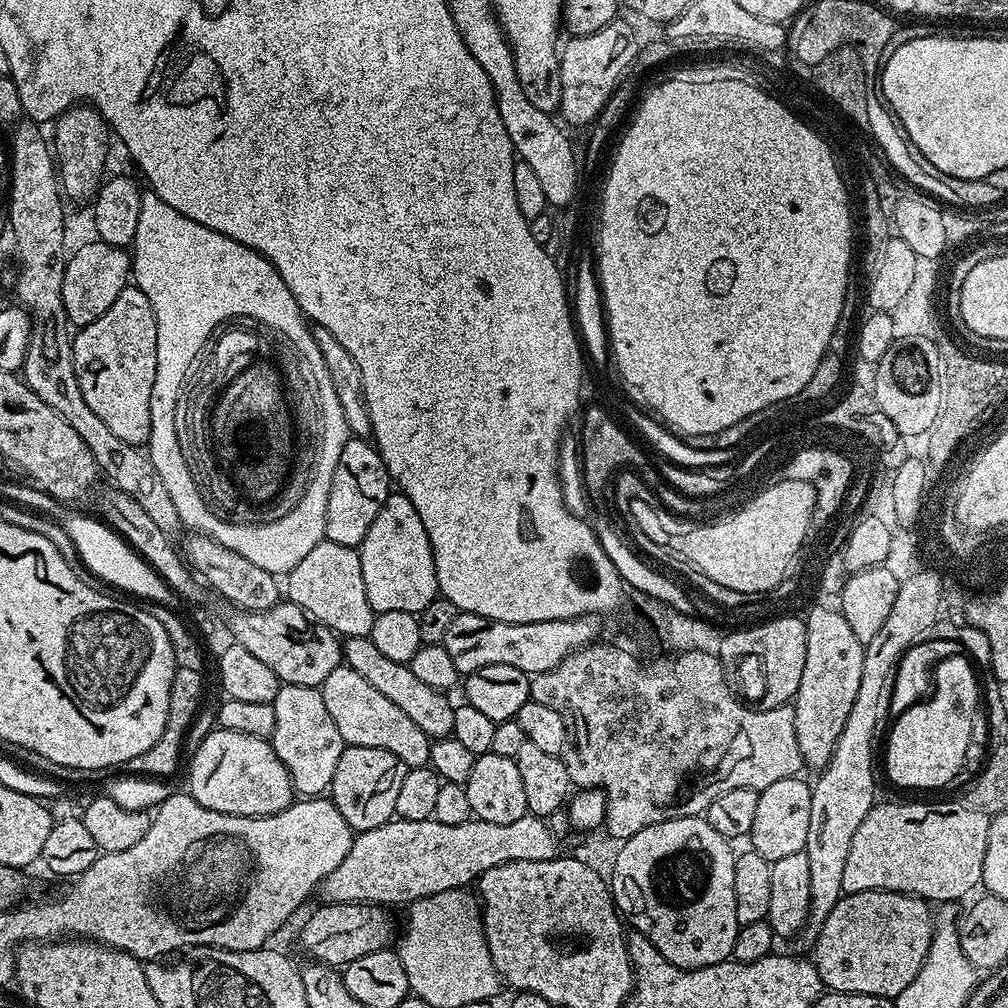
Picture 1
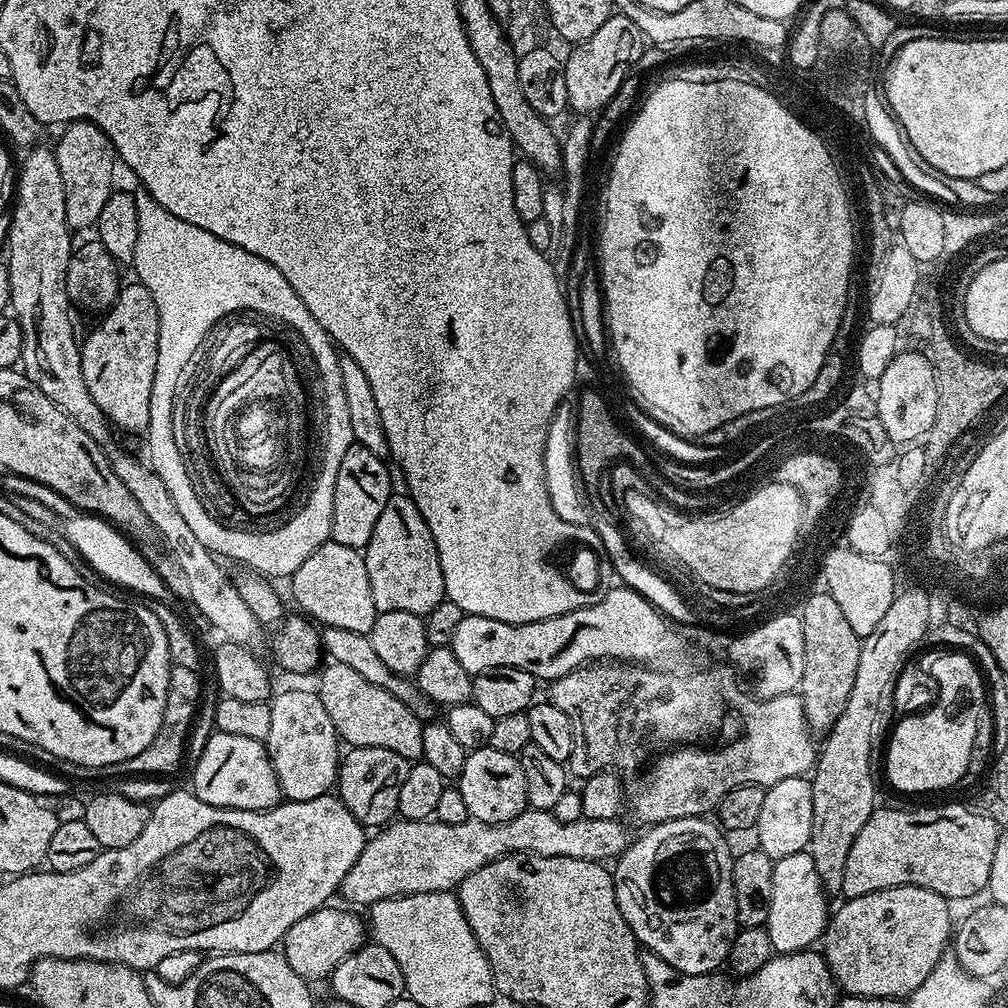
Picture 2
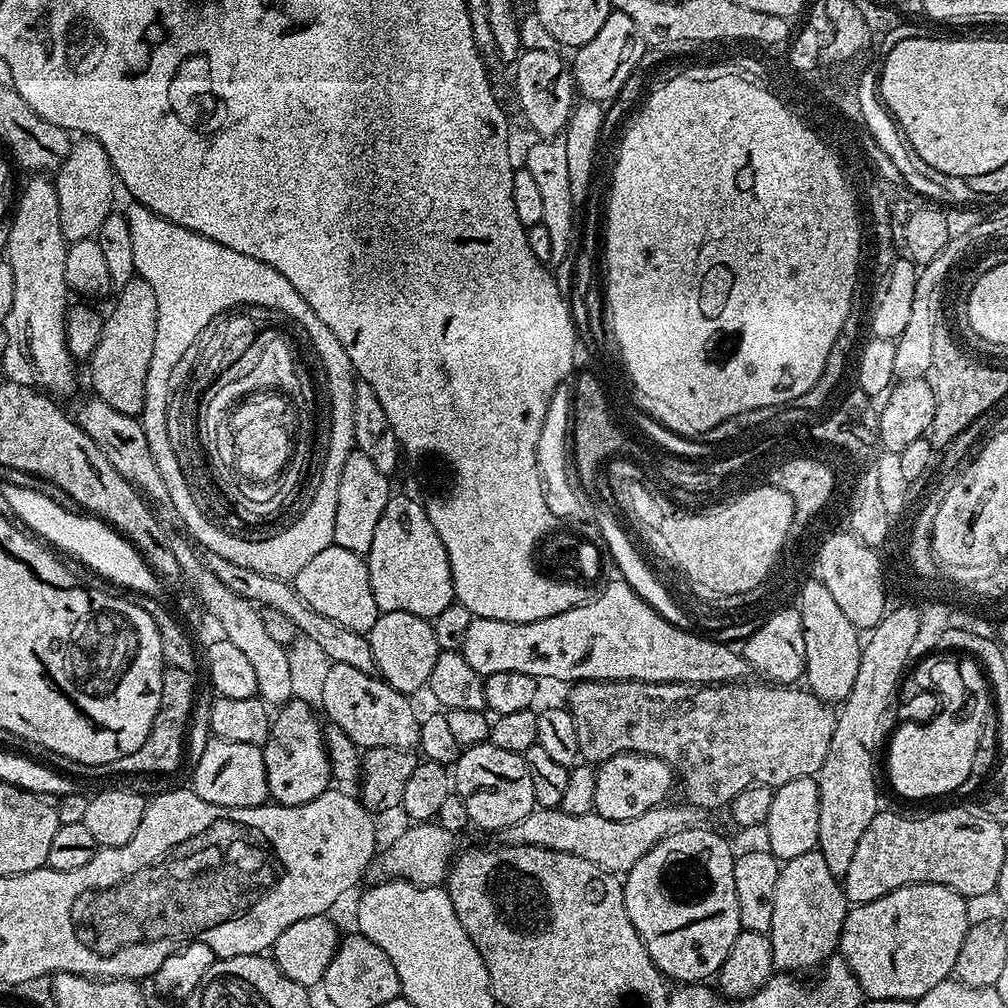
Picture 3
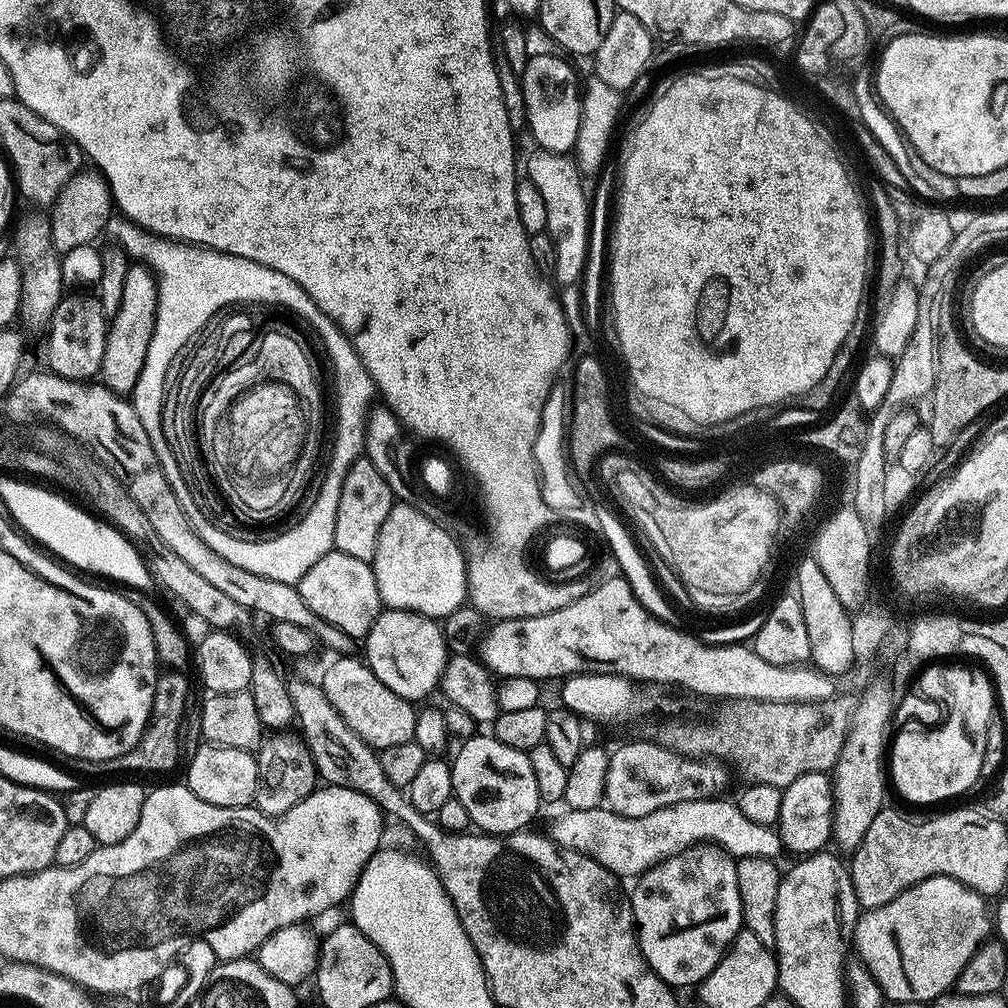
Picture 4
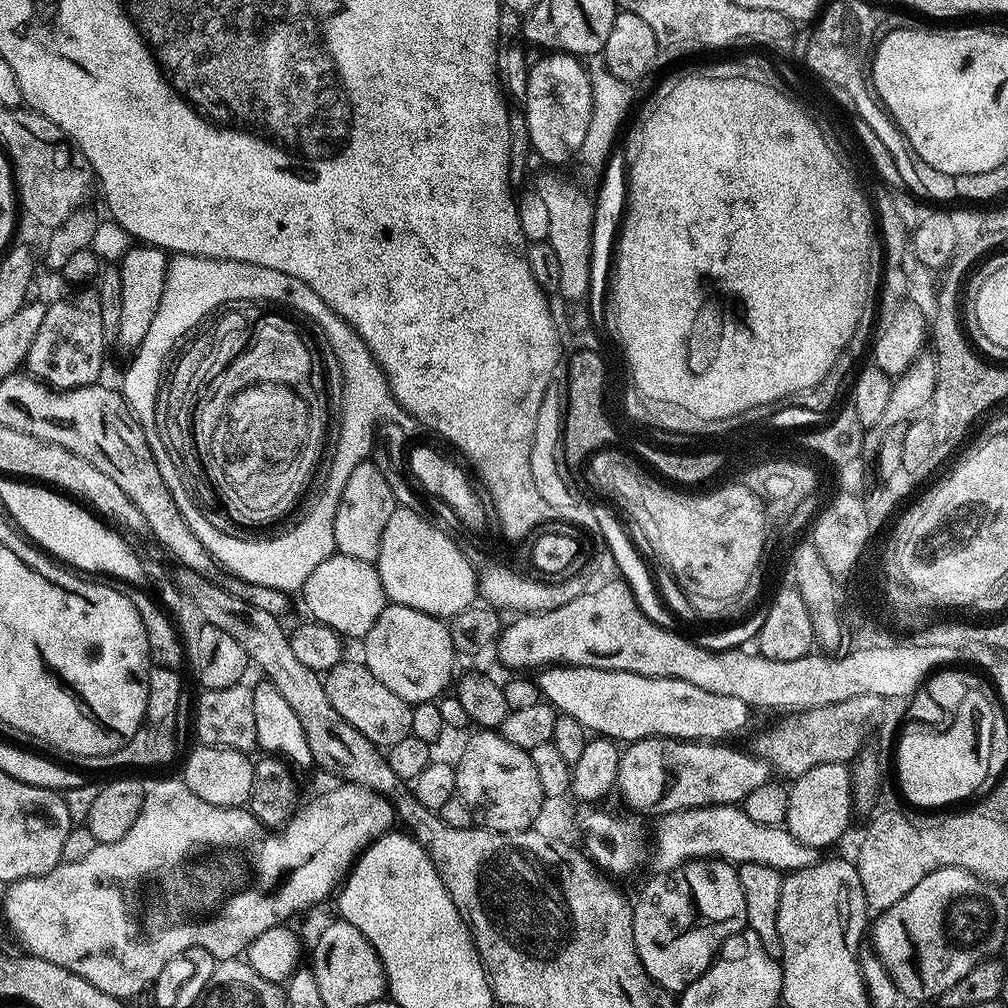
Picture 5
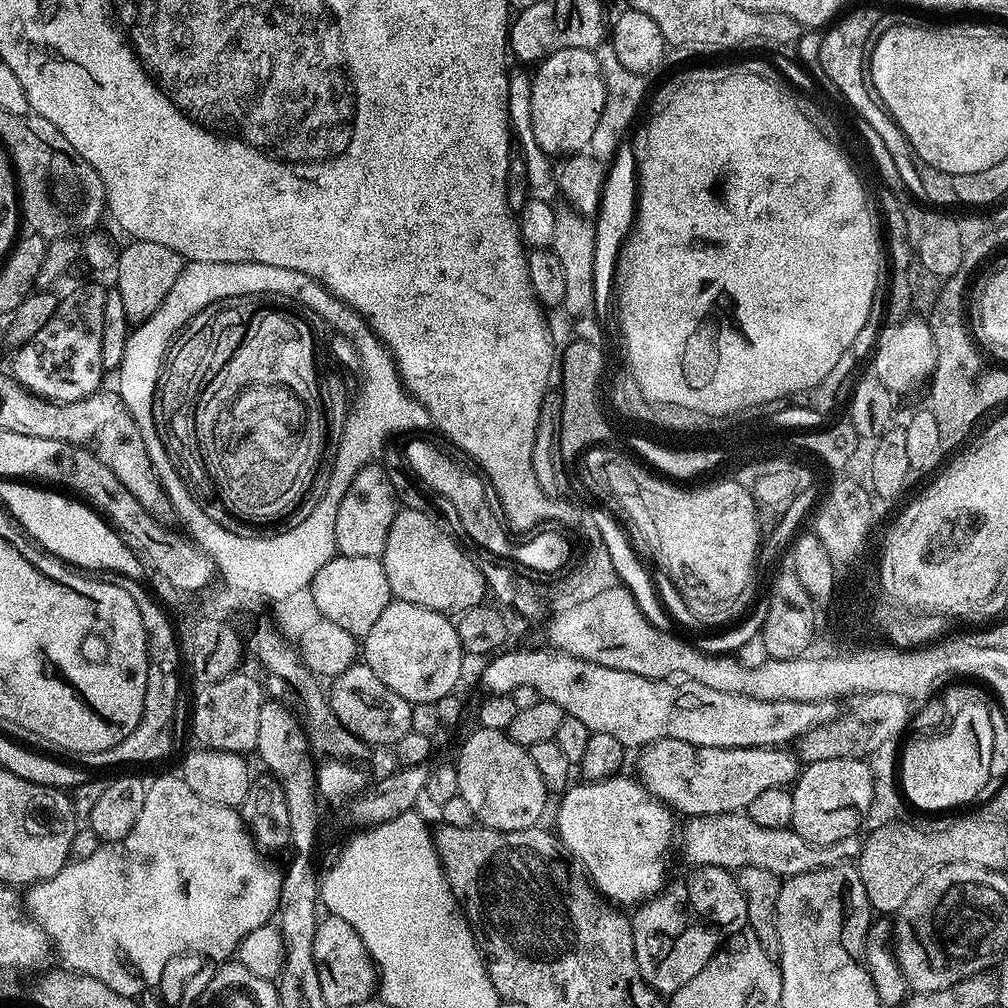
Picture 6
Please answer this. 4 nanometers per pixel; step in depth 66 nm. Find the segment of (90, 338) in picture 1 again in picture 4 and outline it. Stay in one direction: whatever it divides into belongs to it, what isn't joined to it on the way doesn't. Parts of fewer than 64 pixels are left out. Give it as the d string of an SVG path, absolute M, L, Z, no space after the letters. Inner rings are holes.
M136 262L131 265L126 274L126 287L122 290L122 306L116 316L111 317L106 338L106 350L102 358L99 375L102 383L112 392L119 394L131 393L132 387L138 382L138 374L142 374L142 362L146 362L146 350L150 346L150 338L154 334L156 307L158 306L158 286L151 268Z

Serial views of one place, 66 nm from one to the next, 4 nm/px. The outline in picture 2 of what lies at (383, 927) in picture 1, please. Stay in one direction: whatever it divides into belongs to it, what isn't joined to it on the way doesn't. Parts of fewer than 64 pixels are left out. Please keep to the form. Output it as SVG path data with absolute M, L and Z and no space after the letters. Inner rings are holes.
M325 906L306 914L306 918L298 918L294 926L284 935L282 951L286 962L305 982L312 980L327 981L332 972L342 962L342 958L350 958L366 943L366 924L359 920L347 907L332 908Z

